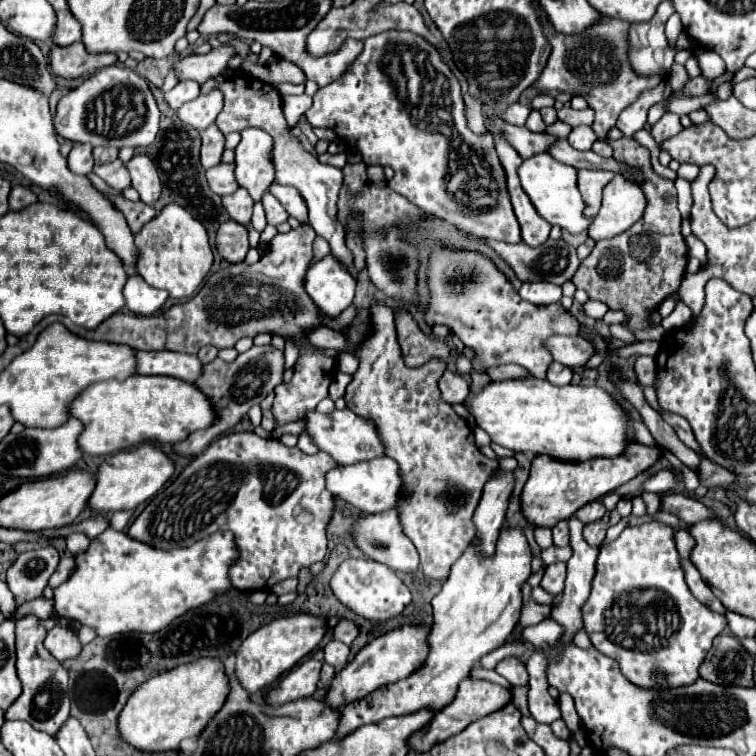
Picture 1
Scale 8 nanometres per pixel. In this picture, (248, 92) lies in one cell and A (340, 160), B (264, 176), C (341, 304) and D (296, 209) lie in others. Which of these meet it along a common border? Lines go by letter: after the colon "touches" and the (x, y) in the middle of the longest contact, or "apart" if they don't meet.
A: touches (327, 163)
B: touches (271, 146)
C: touches (344, 264)
D: touches (299, 195)

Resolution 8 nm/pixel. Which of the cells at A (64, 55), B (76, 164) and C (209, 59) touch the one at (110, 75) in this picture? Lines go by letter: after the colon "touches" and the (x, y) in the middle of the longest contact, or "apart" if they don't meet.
A: touches (100, 69)
B: touches (84, 143)
C: apart

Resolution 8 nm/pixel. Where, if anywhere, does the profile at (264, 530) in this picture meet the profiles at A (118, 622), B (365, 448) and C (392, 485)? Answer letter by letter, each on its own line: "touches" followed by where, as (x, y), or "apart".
A: touches (194, 543)
B: touches (329, 455)
C: touches (325, 483)

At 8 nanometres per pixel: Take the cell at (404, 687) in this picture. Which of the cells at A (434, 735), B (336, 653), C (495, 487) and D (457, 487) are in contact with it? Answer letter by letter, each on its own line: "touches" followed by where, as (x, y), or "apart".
A: touches (455, 694)
B: apart
C: touches (495, 544)
D: touches (457, 559)

